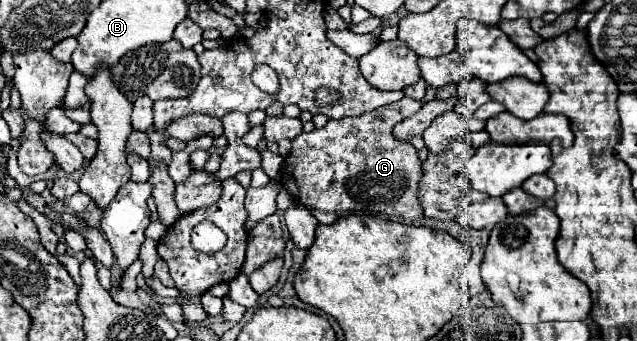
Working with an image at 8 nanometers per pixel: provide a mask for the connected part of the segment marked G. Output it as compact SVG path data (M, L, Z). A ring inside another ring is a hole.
M401 98L363 116L329 120L323 128L303 132L293 140L291 154L285 158L285 176L281 184L303 206L321 212L373 212L417 220L423 206L417 200L419 180L423 176L421 160L413 144L395 140L393 126L415 114L423 102Z

